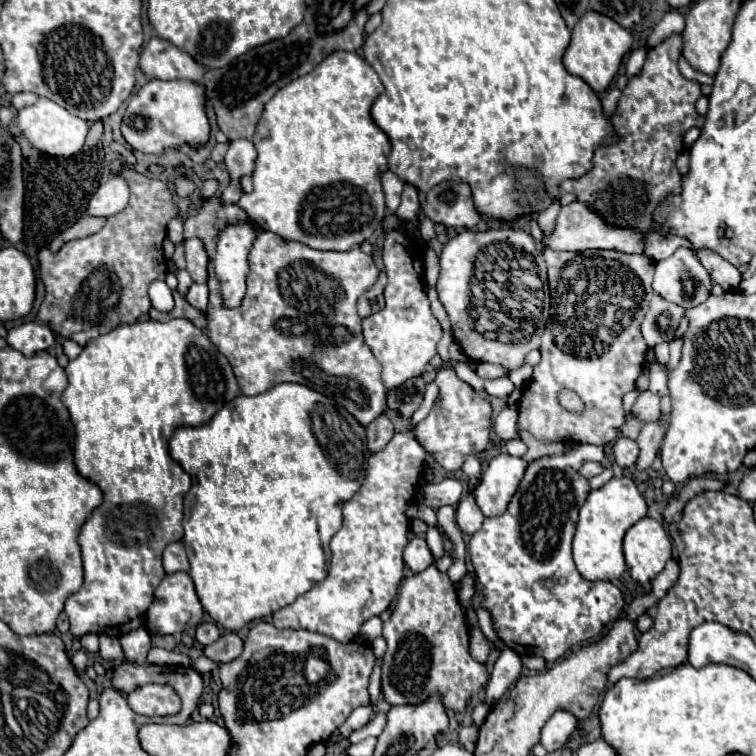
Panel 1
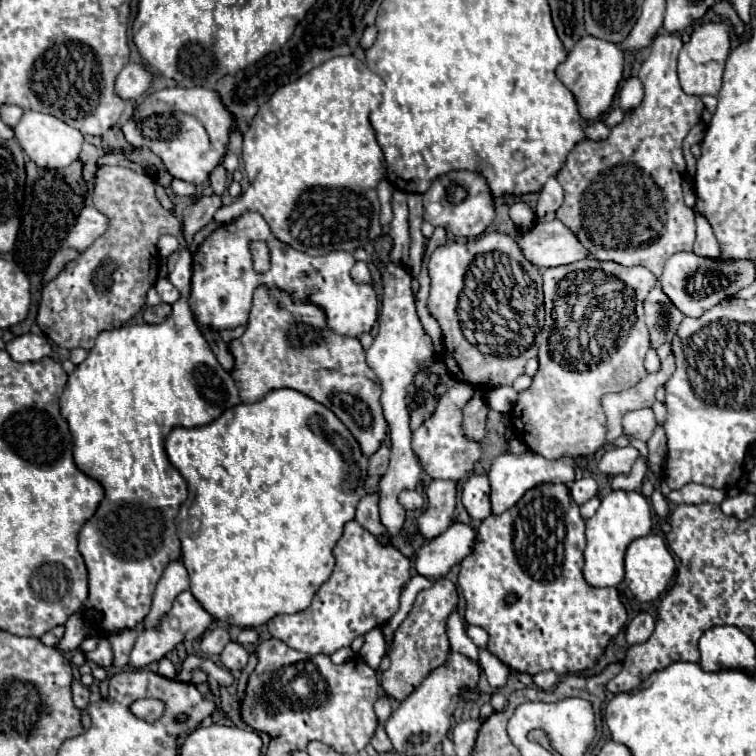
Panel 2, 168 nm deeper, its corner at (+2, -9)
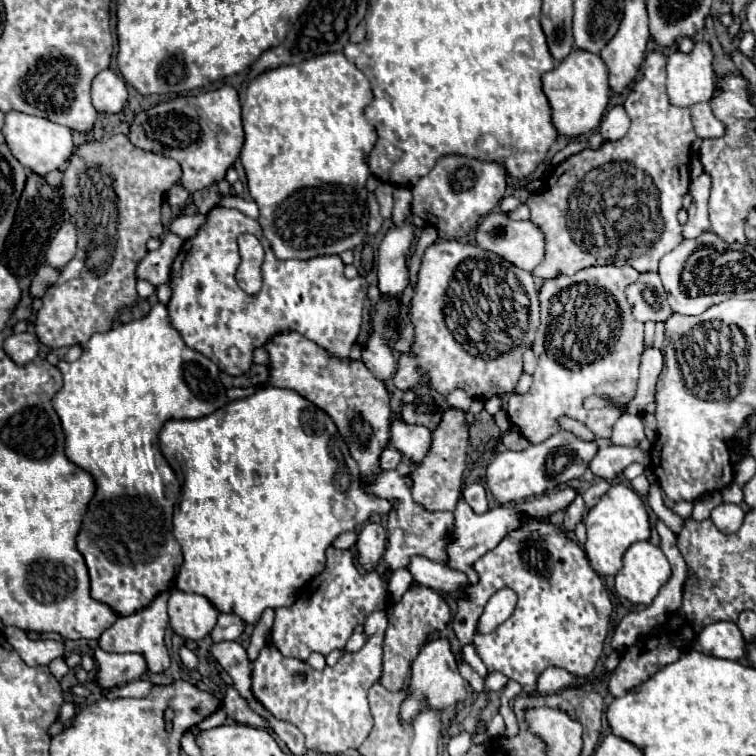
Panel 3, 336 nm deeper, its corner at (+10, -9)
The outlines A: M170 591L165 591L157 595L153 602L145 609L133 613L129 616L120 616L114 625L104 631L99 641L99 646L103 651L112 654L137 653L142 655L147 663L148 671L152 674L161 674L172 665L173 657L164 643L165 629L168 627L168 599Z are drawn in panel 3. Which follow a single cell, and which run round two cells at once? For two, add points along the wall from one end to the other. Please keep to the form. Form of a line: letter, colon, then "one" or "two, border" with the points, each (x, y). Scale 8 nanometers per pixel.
A: one

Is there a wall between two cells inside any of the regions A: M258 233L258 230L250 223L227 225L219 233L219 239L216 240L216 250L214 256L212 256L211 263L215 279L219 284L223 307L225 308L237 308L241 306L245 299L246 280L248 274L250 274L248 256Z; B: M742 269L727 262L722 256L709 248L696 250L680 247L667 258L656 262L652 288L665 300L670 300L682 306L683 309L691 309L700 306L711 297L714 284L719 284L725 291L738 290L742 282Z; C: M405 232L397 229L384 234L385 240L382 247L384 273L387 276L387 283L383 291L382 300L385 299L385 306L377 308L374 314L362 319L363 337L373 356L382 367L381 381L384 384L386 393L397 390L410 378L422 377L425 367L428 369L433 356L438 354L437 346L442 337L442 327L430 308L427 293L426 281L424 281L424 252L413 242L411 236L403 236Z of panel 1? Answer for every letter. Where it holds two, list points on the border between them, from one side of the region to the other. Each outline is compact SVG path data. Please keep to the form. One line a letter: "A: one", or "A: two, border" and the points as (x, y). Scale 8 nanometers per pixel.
A: one
B: two, border (695, 250), (696, 257), (709, 273), (710, 279), (714, 283)
C: one

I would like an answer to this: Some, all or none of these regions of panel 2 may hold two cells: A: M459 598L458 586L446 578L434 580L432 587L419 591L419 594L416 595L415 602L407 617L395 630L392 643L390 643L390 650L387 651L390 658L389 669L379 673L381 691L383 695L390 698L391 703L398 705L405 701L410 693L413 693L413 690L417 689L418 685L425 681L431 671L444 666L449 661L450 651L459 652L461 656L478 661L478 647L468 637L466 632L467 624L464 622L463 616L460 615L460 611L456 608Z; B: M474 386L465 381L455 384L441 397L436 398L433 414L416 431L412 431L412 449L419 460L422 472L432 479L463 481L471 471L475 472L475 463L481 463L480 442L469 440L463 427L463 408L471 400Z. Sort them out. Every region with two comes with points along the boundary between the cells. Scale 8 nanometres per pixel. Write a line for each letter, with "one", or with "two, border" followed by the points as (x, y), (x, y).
A: two, border (455, 607), (448, 615), (445, 623), (446, 635), (452, 650)
B: one

